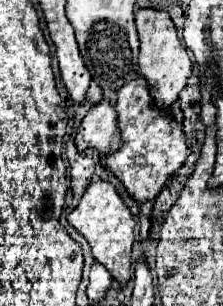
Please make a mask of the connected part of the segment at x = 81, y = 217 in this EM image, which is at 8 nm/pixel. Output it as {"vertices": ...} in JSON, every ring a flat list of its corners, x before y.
{"vertices":[[94,180,86,186,80,204,68,214,68,224,72,224,92,246,92,256,108,268,112,278,120,284,130,280,130,264,132,264,132,242,134,242,134,218,120,198,116,186,108,180]]}

